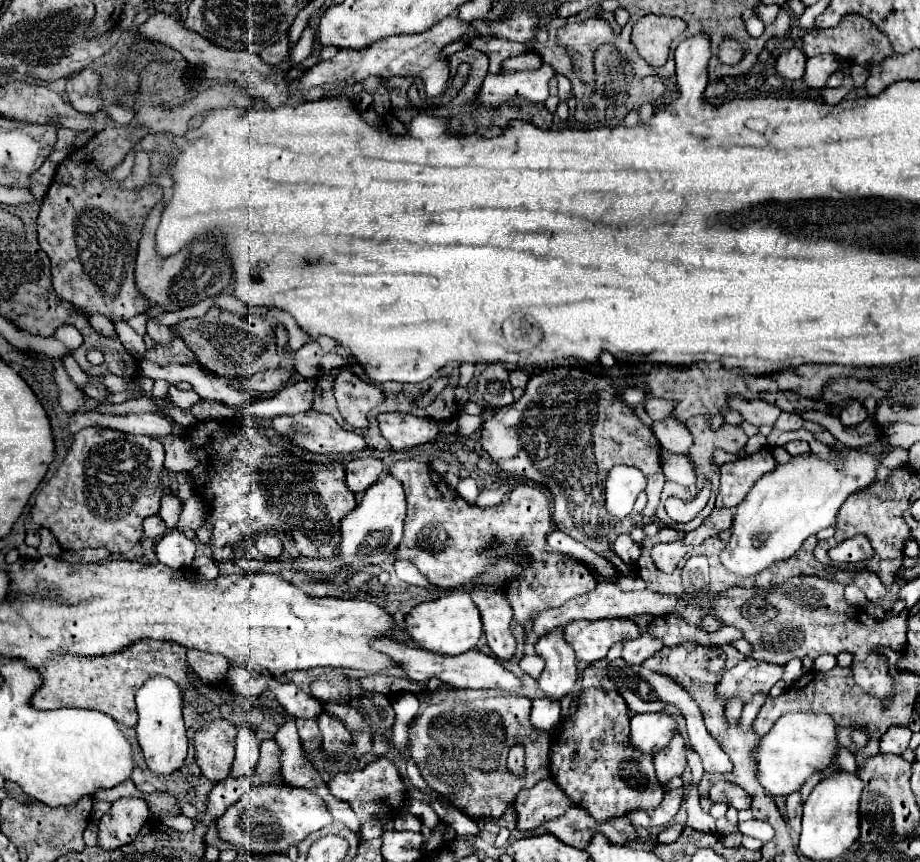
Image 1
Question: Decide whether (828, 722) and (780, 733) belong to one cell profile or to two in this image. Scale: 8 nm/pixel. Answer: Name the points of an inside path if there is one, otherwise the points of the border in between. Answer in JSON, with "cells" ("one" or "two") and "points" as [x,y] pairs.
{"cells":"one","points":[[804,725]]}

